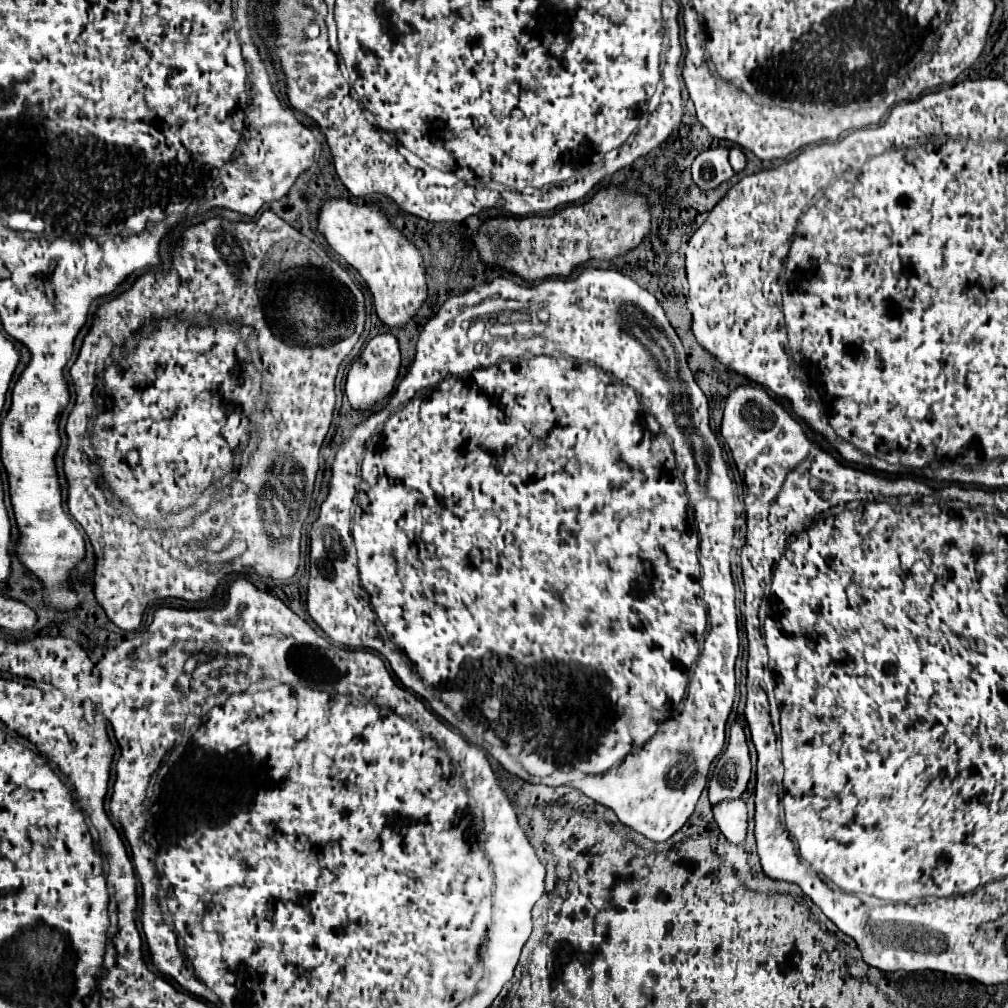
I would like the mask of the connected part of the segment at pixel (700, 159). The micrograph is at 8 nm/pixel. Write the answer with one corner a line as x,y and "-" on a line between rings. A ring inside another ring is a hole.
726,147
708,149
708,151
700,153
692,163
692,179
704,191
716,189
720,183
728,181
732,175
734,175
734,171
728,163

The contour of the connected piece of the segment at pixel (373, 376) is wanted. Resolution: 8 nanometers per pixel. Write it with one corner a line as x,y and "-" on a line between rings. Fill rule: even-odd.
382,333
370,339
362,355
350,365
348,379
346,379
346,397
354,409
370,409
374,403
384,401
392,389
394,381
398,377
400,369
400,349
398,349
398,339
392,333

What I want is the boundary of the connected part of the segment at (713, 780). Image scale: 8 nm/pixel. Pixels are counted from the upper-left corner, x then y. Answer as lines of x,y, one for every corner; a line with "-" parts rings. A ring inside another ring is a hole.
734,723
730,727
730,743
720,755
720,759
714,761
712,775
708,781
710,791
710,803
716,805
720,801
732,801
740,799
746,791
750,779
750,753
746,745
744,729

